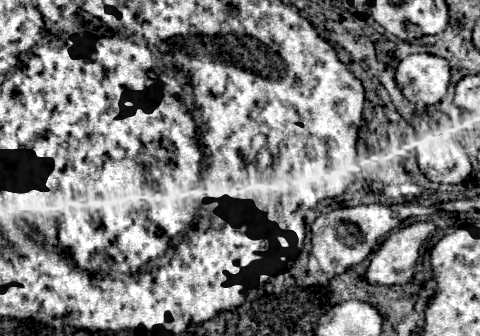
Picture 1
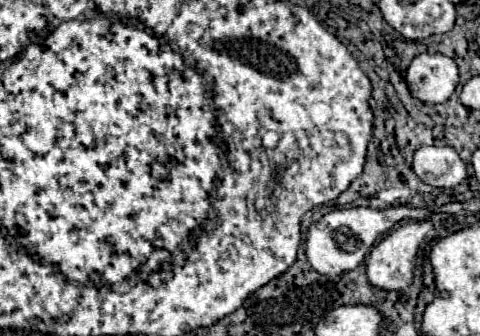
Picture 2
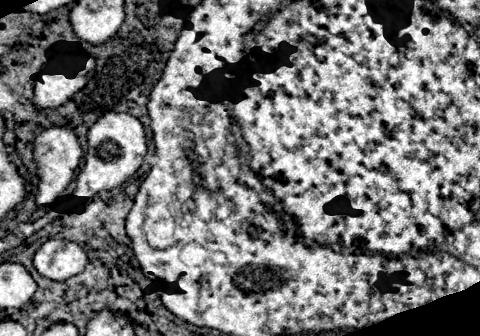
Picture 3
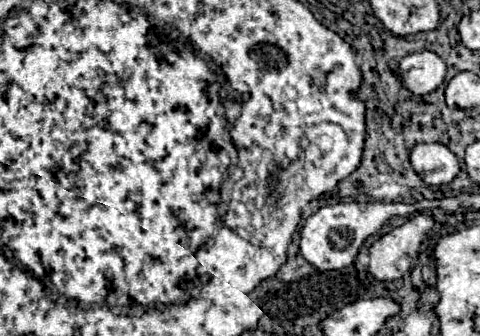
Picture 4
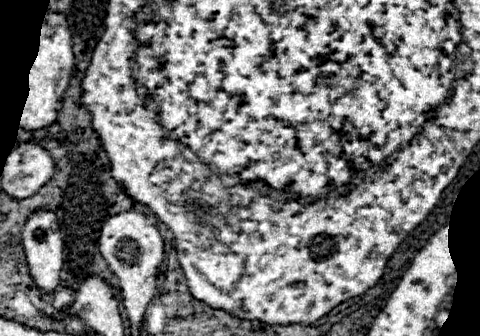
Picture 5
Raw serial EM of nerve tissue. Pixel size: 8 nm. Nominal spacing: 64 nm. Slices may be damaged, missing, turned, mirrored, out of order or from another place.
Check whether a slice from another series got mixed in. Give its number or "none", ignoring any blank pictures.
none

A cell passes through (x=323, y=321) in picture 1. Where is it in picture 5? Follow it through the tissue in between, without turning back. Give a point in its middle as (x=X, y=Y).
(x=41, y=238)

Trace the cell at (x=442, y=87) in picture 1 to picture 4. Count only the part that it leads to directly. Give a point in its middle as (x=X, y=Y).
(x=421, y=73)

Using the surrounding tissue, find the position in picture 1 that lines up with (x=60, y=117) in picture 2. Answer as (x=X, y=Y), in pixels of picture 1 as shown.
(x=52, y=119)

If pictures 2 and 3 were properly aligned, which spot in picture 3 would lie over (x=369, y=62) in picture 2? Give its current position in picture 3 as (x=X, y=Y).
(x=173, y=321)

